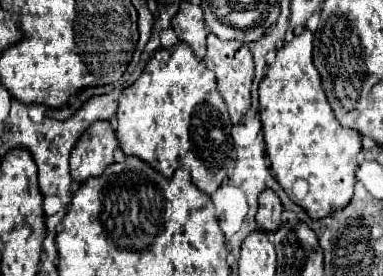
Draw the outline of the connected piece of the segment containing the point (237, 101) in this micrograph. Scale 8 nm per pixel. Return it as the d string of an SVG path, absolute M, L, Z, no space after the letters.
M207 35L207 53L205 53L205 59L203 63L215 73L217 77L217 89L219 93L223 95L225 103L227 103L227 109L229 109L229 115L231 115L231 121L233 123L239 123L241 117L247 113L247 109L251 107L251 95L249 95L249 89L251 89L251 81L255 77L253 73L253 57L251 57L251 51L245 43L237 43L237 41L221 41L219 37L215 35Z

